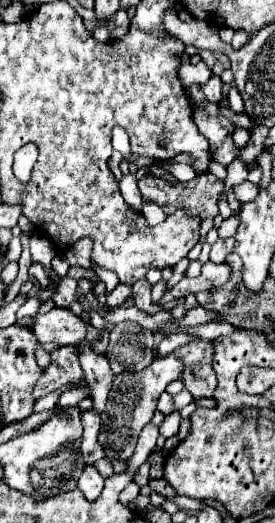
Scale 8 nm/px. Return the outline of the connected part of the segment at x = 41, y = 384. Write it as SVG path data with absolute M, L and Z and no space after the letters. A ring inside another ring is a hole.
M61 346L51 352L51 364L45 368L43 376L35 386L35 400L63 386L71 386L79 390L87 388L87 382L79 364L79 350L75 346Z

